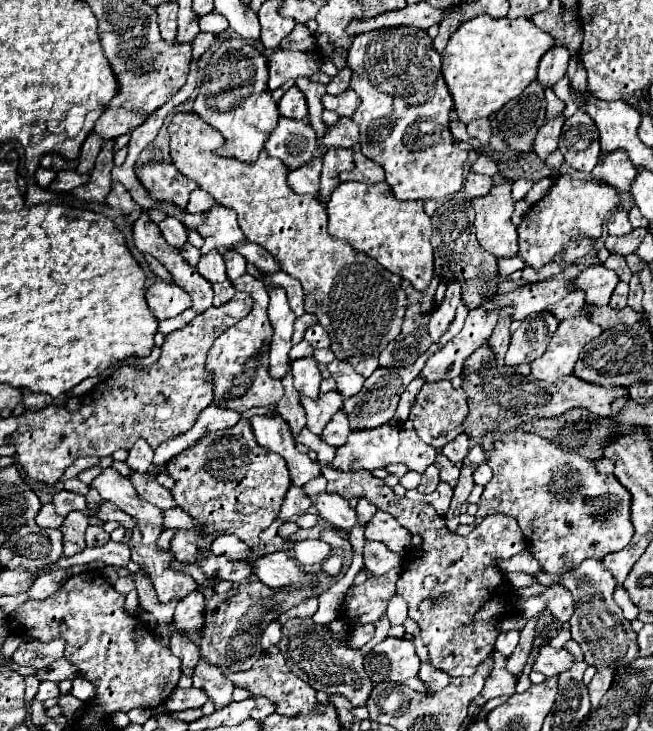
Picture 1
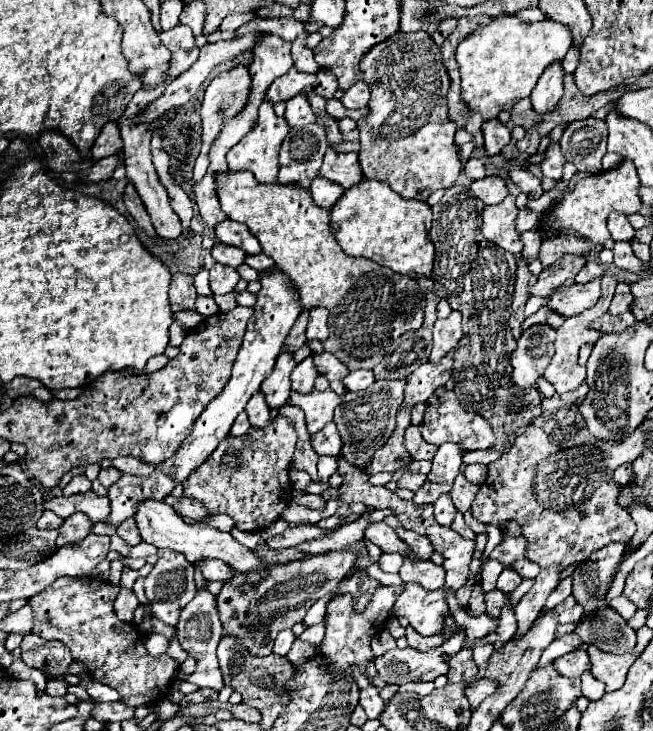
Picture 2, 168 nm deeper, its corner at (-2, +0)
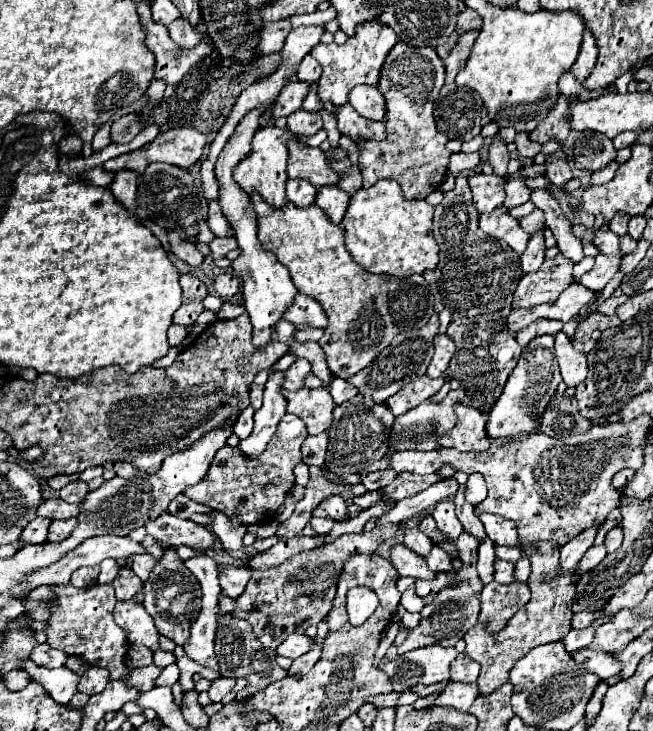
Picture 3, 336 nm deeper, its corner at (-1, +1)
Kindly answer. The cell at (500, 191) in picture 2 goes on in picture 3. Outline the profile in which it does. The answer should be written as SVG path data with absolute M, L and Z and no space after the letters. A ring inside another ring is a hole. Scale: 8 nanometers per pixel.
M470 173L468 183L472 189L474 205L480 213L490 213L500 207L506 199L504 185L506 179L500 175L484 175L484 173Z

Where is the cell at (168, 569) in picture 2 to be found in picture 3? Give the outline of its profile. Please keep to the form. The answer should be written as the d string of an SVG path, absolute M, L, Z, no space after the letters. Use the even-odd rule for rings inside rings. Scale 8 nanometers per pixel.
M166 549L162 557L156 561L152 575L148 577L148 583L144 583L144 601L142 601L144 609L154 619L158 633L170 637L178 645L184 645L184 641L188 639L188 629L200 611L202 597L198 579L182 565L184 561L178 557L178 553L174 549Z

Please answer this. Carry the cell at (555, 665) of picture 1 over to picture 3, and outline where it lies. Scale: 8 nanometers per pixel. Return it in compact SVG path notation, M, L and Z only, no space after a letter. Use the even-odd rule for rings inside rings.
M580 649L574 653L576 665L584 667L588 673L596 673L600 679L610 679L612 675L620 673L622 665L608 653L604 651L594 651L594 649Z

